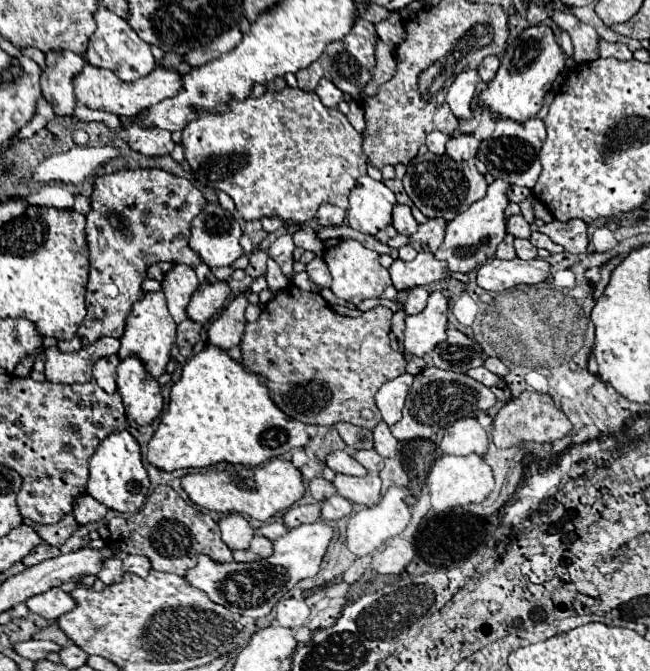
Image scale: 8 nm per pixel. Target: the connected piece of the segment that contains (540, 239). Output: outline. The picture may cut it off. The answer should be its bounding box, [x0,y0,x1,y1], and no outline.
[529,231,563,253]

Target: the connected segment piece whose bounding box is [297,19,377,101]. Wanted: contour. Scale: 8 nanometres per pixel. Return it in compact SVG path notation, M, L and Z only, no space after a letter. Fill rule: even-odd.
M357 19L349 37L343 37L341 41L335 41L335 43L329 43L325 53L313 63L309 65L307 69L303 71L297 71L297 81L299 81L299 89L303 91L313 91L319 83L319 79L327 77L329 81L333 81L341 91L345 93L351 93L353 99L361 101L363 95L361 95L361 89L365 87L365 83L371 79L371 71L375 67L375 27L373 23L365 21L365 19Z

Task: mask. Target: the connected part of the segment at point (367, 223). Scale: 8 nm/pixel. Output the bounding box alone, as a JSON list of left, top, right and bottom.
[347,175,395,235]

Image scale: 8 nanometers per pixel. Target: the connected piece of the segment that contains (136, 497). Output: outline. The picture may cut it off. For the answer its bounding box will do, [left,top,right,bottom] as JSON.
[87,429,151,515]

